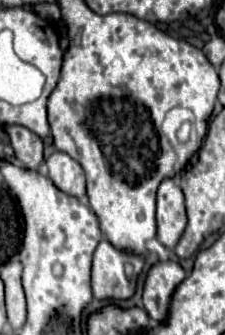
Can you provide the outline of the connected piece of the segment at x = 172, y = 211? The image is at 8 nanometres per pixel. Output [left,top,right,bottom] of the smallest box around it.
[157,179,187,249]

